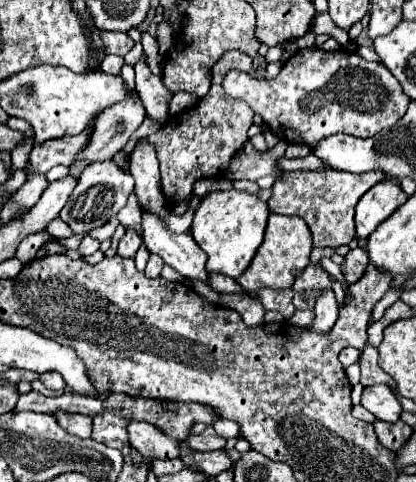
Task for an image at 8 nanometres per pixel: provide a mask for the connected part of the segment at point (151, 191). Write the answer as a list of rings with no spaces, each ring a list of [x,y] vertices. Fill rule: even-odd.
[[[139,142],[131,152],[129,172],[135,178],[135,192],[139,198],[139,206],[147,206],[153,214],[167,216],[171,212],[163,192],[161,192],[161,176],[155,146],[149,142]]]

